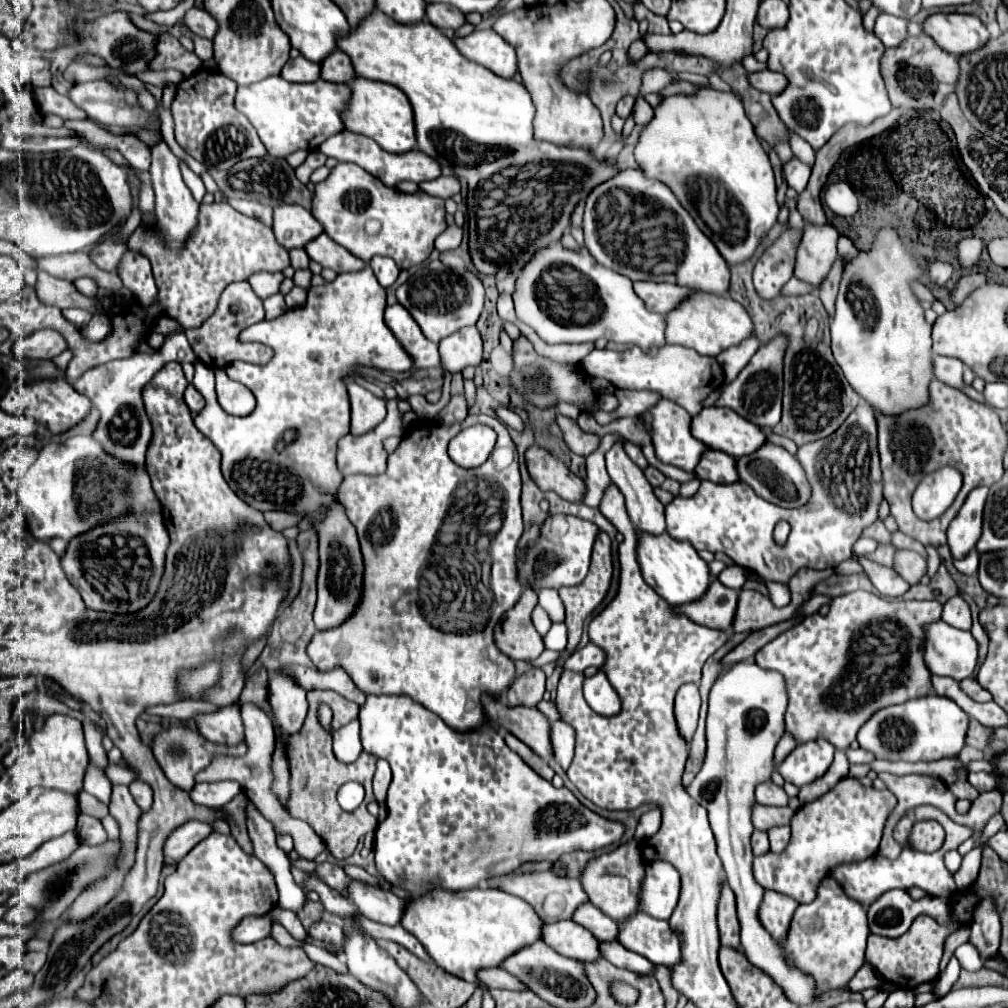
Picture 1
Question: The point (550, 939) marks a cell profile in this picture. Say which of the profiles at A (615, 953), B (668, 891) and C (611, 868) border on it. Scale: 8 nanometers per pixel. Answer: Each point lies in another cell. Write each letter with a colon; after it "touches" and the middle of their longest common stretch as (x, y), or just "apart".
A: touches (599, 950)
B: apart
C: apart

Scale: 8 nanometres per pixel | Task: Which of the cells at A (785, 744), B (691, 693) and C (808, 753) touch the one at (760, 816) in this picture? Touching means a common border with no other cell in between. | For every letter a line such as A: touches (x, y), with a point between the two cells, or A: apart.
A: apart
B: apart
C: apart

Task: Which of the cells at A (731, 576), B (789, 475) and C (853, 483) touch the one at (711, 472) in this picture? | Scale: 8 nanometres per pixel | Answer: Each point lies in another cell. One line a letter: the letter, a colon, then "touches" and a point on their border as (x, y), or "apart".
A: apart
B: touches (736, 469)
C: touches (719, 483)

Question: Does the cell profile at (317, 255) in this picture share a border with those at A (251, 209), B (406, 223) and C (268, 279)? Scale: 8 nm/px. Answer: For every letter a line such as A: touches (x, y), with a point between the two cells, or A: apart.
A: apart
B: touches (345, 248)
C: apart

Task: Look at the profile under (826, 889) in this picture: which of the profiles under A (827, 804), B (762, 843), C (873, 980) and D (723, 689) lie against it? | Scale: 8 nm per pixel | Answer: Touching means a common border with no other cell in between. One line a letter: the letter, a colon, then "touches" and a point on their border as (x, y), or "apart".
A: touches (816, 893)
B: apart
C: touches (855, 974)
D: touches (806, 974)

